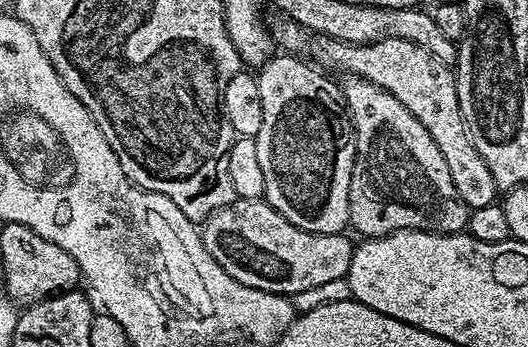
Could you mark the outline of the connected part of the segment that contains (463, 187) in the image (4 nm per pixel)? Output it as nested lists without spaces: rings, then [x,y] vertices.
[[[321,37],[316,42],[318,49],[339,70],[346,71],[346,76],[366,79],[391,93],[391,97],[404,105],[423,125],[423,129],[431,133],[435,145],[439,145],[443,153],[443,161],[447,161],[447,169],[451,169],[451,181],[455,181],[459,197],[469,208],[483,209],[483,205],[495,202],[499,195],[495,179],[491,177],[491,169],[487,169],[487,161],[479,157],[479,149],[475,149],[469,136],[465,118],[459,109],[457,80],[450,64],[440,63],[431,53],[427,53],[427,49],[406,39],[384,39],[355,45]]]

